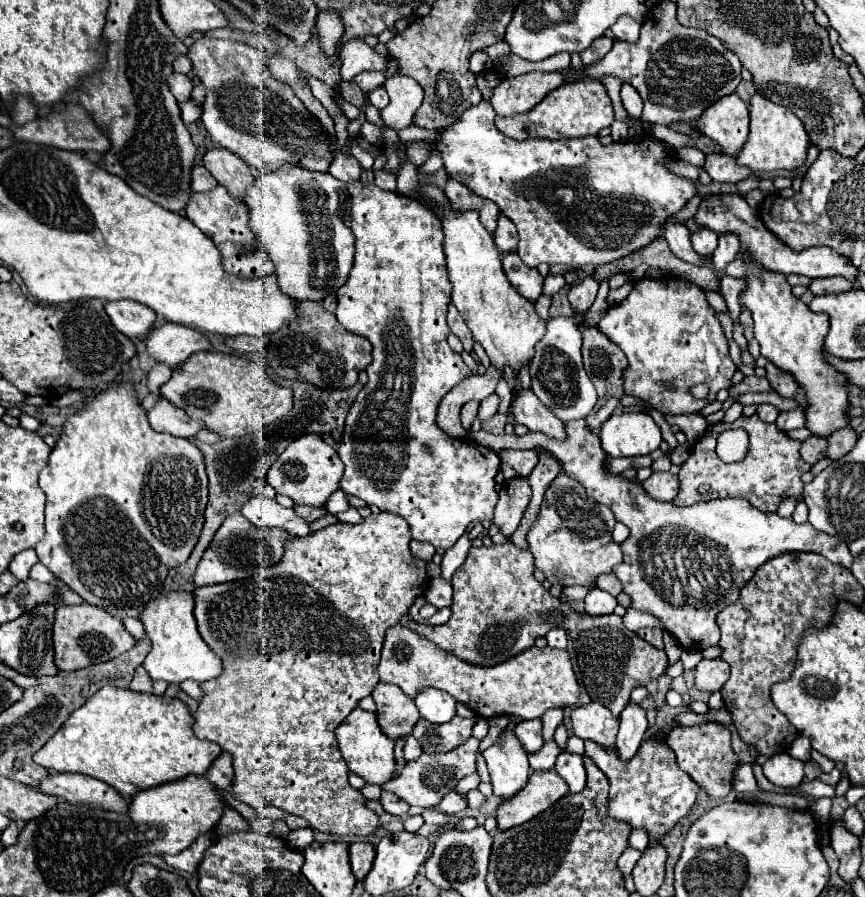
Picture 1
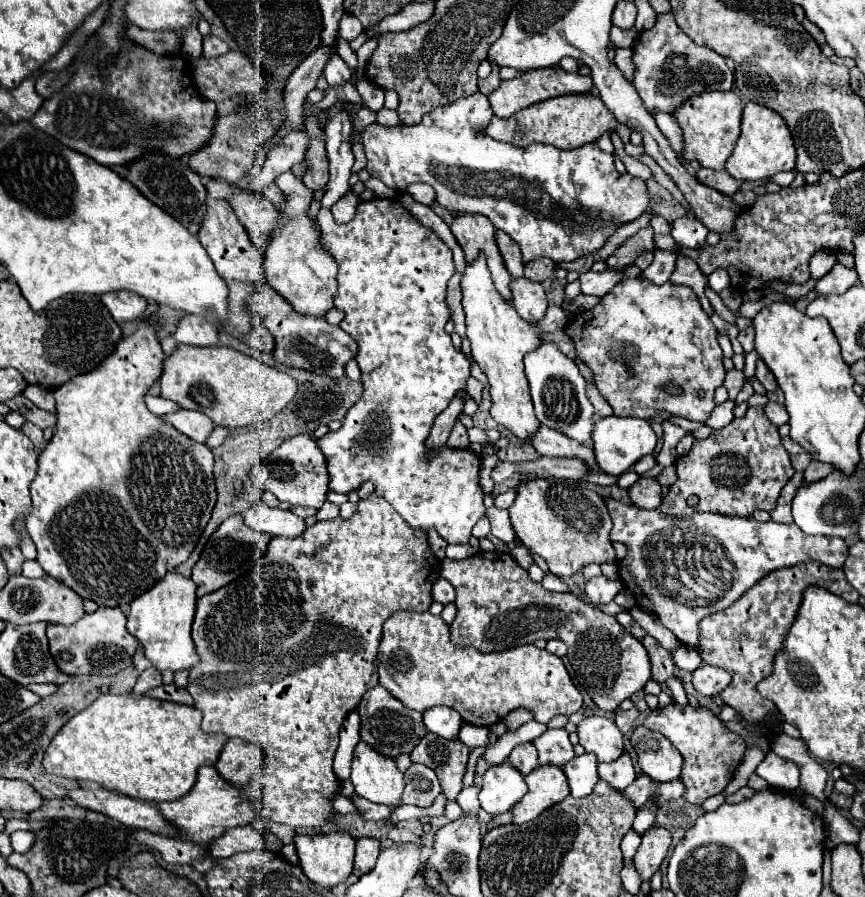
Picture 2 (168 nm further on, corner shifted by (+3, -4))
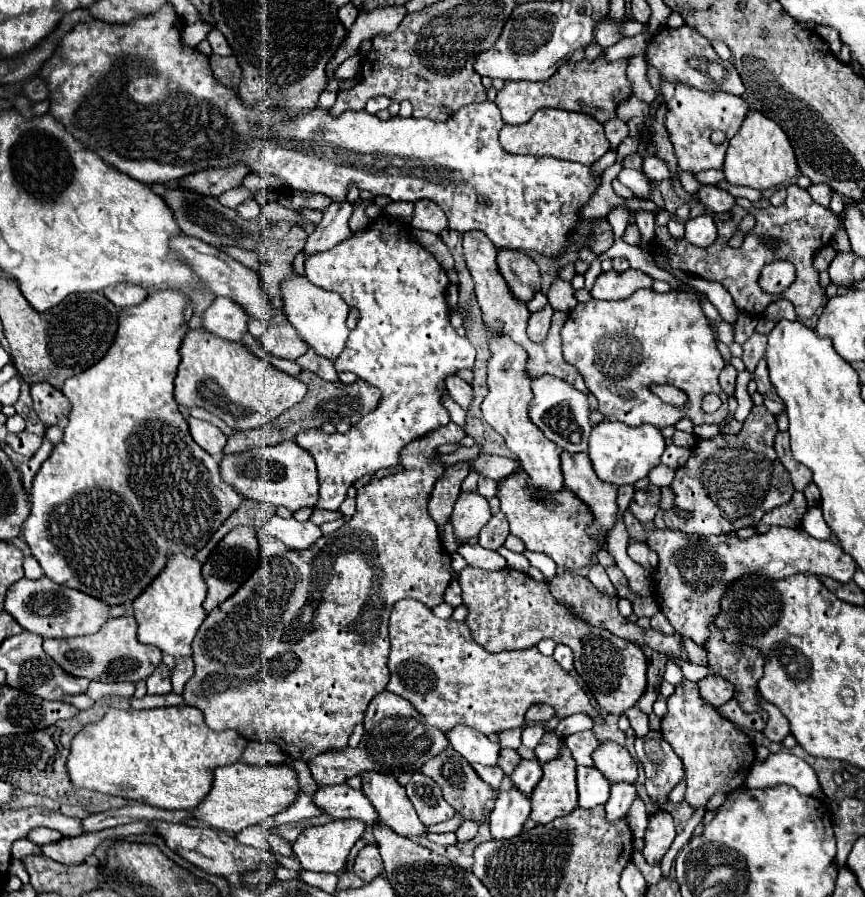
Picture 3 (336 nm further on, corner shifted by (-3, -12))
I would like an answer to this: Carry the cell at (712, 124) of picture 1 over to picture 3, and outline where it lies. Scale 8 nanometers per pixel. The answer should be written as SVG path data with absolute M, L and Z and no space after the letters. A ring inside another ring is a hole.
M662 81L662 93L668 103L666 129L670 133L674 149L676 149L678 169L688 171L688 173L722 169L730 139L738 133L738 129L748 113L746 101L742 97L736 97L730 93L706 93L706 91L690 89L686 85L670 85L668 81ZM712 131L722 131L726 135L726 139L720 145L714 145L710 141Z

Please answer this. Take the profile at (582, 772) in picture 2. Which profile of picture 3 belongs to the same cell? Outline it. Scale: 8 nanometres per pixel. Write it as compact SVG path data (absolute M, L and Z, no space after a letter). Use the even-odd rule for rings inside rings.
M576 767L578 773L578 805L592 809L604 805L610 793L610 781L596 767Z

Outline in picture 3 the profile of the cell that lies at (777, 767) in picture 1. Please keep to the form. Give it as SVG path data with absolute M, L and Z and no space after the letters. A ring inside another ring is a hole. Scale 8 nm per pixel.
M770 753L766 761L752 765L746 779L746 787L750 789L770 789L778 785L790 785L804 795L822 797L814 769L792 753Z

